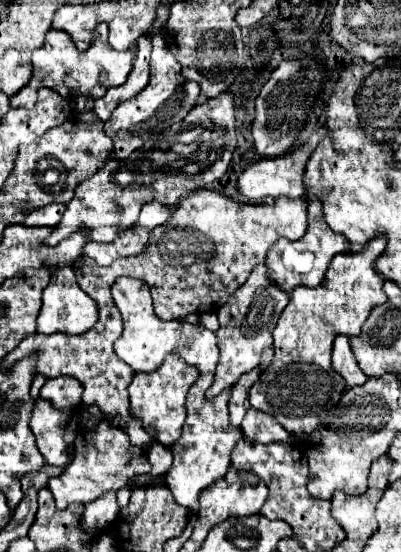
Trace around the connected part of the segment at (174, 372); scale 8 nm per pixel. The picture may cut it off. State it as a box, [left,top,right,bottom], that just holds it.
[129,354,199,446]

